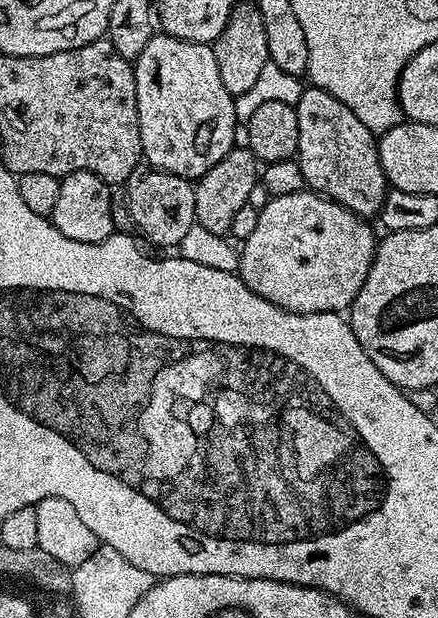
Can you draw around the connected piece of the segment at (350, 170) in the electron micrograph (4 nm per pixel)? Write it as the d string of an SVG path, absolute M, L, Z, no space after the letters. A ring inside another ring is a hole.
M309 85L301 92L301 98L295 105L298 116L298 148L295 159L300 163L304 185L307 189L323 194L330 202L336 202L339 206L344 206L350 212L359 214L361 219L368 220L379 215L384 198L390 189L388 181L384 178L382 164L378 160L377 139L371 130L342 104L342 100L334 100L330 92L322 88Z

